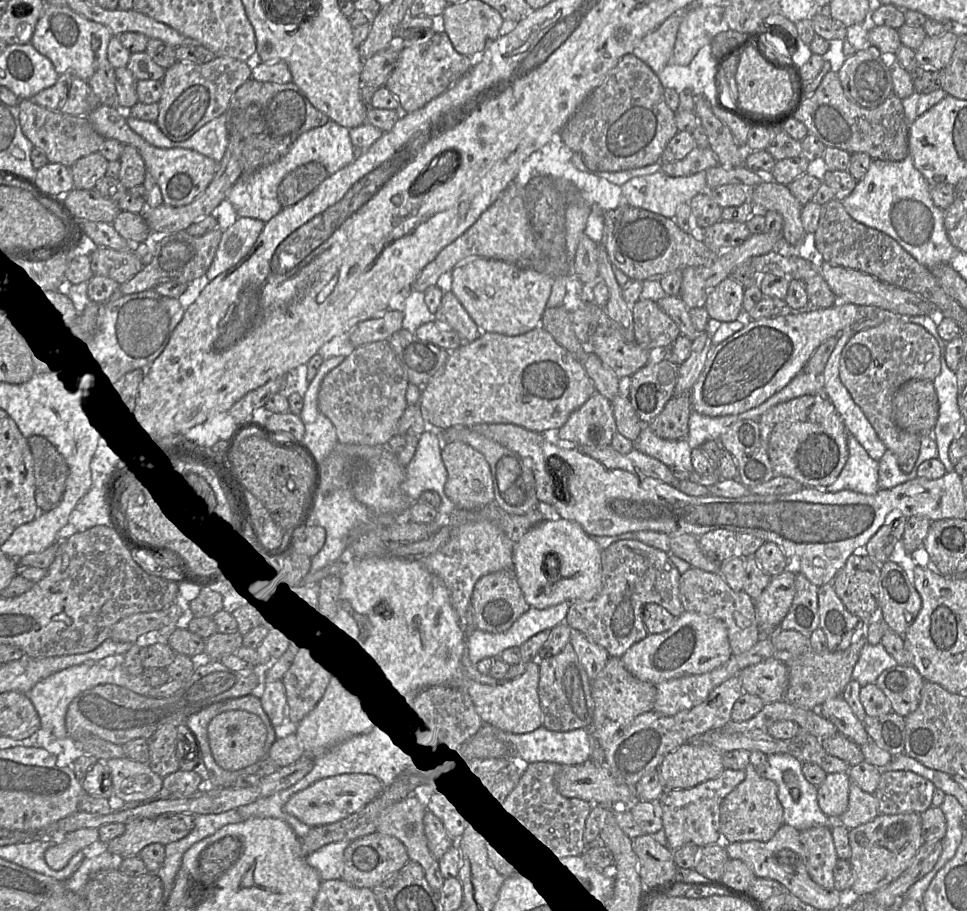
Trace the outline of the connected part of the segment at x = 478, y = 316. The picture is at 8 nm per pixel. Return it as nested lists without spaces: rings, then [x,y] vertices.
[[[479,258],[452,270],[452,293],[482,332],[517,336],[540,326],[553,277],[503,260]]]

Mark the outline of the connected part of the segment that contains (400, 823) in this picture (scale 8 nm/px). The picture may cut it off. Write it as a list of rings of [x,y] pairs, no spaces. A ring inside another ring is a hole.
[[[410,794],[405,799],[387,808],[379,818],[377,831],[399,839],[407,850],[411,861],[419,863],[424,871],[429,886],[439,895],[445,878],[441,874],[439,861],[431,854],[424,832],[423,818],[427,810],[426,803],[417,795]]]

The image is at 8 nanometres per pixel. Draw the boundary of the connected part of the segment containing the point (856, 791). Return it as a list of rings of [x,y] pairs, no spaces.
[[[850,781],[847,810],[840,816],[829,819],[836,823],[836,826],[854,829],[879,815],[879,804],[876,797]]]

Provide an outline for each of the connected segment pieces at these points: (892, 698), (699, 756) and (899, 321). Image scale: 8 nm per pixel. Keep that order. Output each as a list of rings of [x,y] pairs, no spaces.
[[[897,665],[884,670],[875,684],[889,699],[893,712],[906,717],[919,705],[925,679],[910,665]]]
[[[684,744],[667,754],[657,769],[666,790],[692,788],[722,774],[722,755],[710,746]]]
[[[909,317],[890,318],[878,326],[855,333],[841,353],[839,376],[885,447],[895,454],[900,469],[910,473],[919,456],[922,435],[896,425],[892,414],[893,397],[909,380],[934,381],[941,371],[941,353],[935,337],[922,325],[906,318]]]

